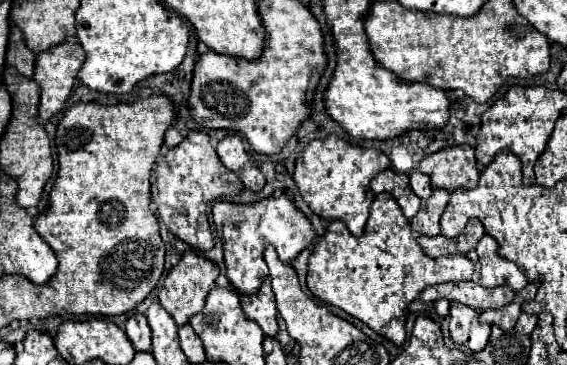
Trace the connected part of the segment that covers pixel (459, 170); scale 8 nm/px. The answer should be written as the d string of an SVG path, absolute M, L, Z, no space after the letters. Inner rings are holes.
M452 146L438 154L430 154L420 162L418 170L430 176L432 188L444 188L448 192L458 188L476 188L480 174L470 146Z

